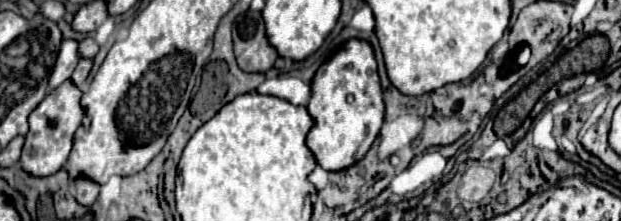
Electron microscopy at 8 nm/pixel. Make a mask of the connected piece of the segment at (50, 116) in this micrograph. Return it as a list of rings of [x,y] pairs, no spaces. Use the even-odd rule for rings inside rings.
[[[66,80],[62,86],[54,88],[50,94],[46,94],[46,98],[30,114],[30,130],[24,138],[20,166],[26,168],[26,172],[30,172],[32,176],[50,176],[50,174],[58,172],[70,154],[76,128],[80,124],[88,126],[86,112],[80,106],[80,96],[82,96],[82,92],[70,80]]]

